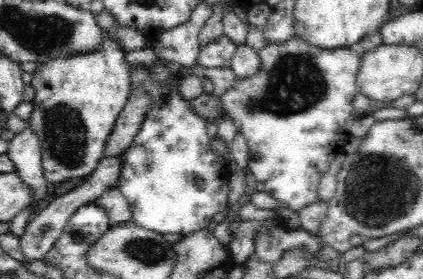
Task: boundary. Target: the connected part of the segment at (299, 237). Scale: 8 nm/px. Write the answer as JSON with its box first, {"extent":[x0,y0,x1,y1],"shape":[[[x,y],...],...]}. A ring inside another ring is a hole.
{"extent":[254,223,322,263],"shape":[[[268,223],[256,232],[254,252],[262,261],[275,263],[286,249],[292,247],[307,247],[307,251],[317,257],[322,242],[320,237],[310,236],[306,230],[290,230],[286,225]]]}

